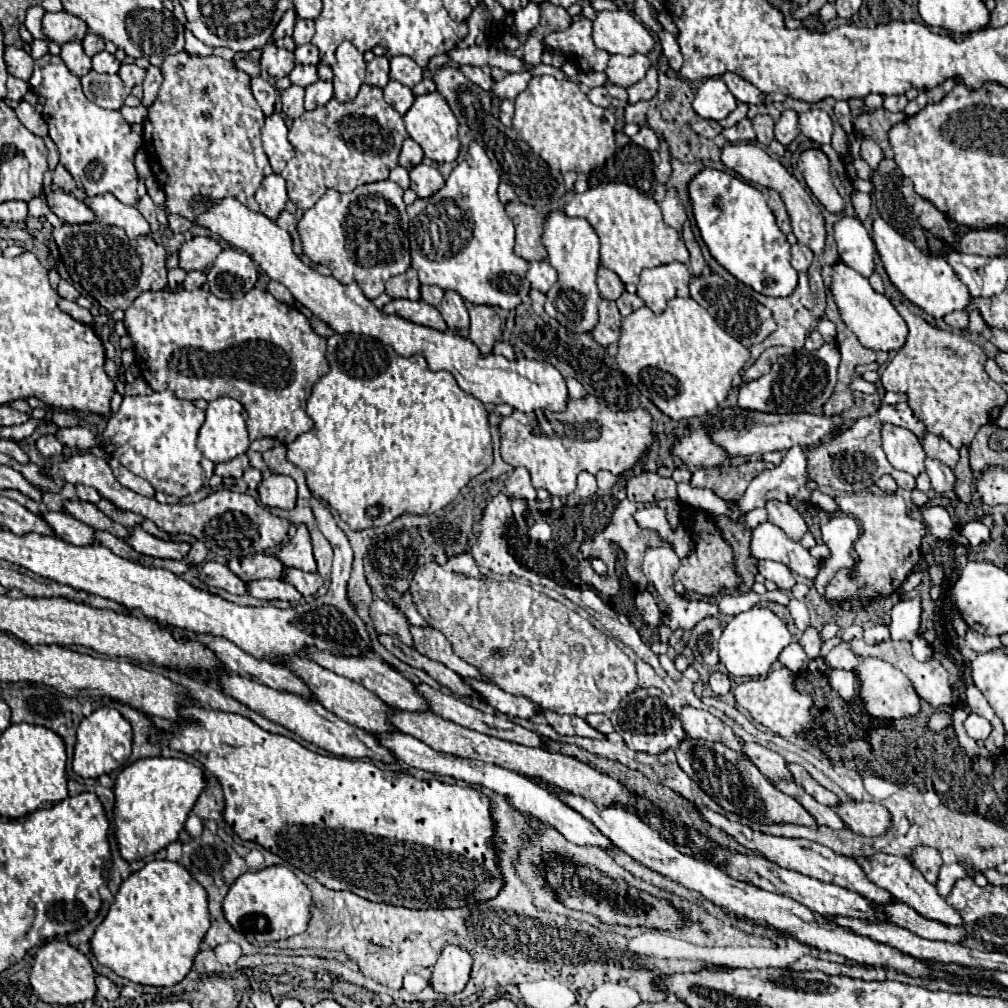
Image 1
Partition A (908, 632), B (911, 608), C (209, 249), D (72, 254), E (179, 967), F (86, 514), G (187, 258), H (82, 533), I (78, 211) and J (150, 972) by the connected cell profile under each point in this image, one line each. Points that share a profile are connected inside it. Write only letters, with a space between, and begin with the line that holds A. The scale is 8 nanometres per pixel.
A B
C G
D
E J
F
H
I

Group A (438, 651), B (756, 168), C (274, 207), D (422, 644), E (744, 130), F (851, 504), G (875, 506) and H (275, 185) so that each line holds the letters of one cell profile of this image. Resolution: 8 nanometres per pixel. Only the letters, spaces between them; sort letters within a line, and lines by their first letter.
A D
B
C H
E
F G

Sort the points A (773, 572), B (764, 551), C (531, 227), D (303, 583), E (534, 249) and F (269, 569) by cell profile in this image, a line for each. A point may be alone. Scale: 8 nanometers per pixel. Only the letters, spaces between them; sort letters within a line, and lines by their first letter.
A
B
C E
D
F

